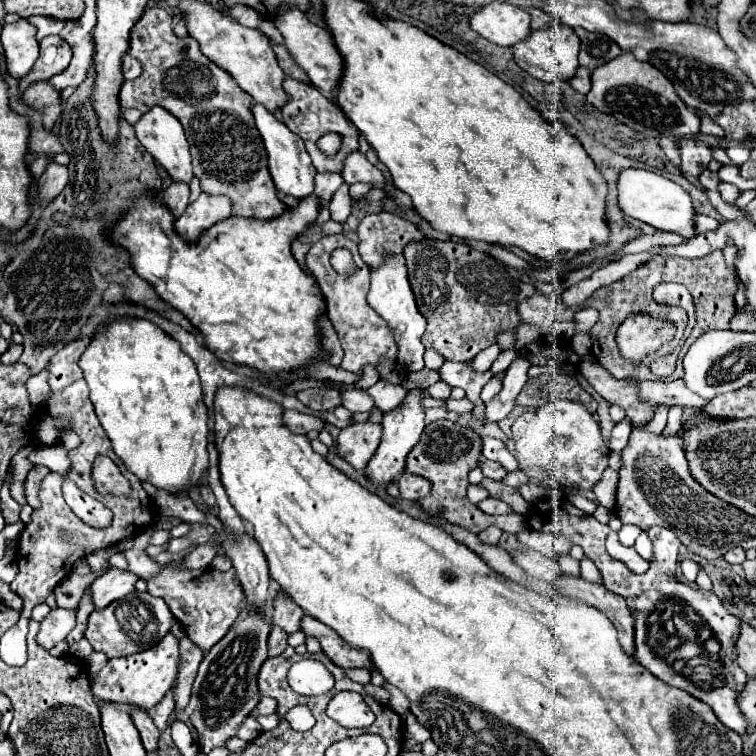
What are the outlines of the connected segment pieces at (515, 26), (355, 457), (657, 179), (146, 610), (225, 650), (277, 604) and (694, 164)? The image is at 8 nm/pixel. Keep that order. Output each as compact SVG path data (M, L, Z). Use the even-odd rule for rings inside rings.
M501 1L481 7L469 23L475 33L503 47L511 47L531 33L529 13L517 5L507 5Z
M355 423L341 429L337 453L355 469L365 469L369 457L377 451L377 441L381 441L381 423Z
M623 169L617 179L617 201L627 217L643 221L655 229L679 233L683 237L693 237L693 205L689 193L677 183L645 169Z
M133 593L121 601L113 601L105 609L95 609L89 615L85 639L95 651L105 653L109 659L125 657L139 651L145 651L159 643L167 631L173 627L173 613L169 611L165 599L153 597L149 593Z
M247 613L231 625L229 633L205 655L199 665L191 701L183 711L173 711L169 723L175 719L183 721L193 735L193 741L201 747L203 753L209 753L213 747L225 745L227 737L233 737L243 719L255 709L261 695L257 689L257 671L267 659L267 635L271 631L271 619L265 615Z
M279 589L273 597L273 625L281 627L285 633L295 633L301 629L301 617L303 611L295 605L295 601L289 601L289 595Z
M693 139L681 141L679 147L681 147L681 171L685 175L699 177L707 169L707 163L713 159L711 149L705 143Z

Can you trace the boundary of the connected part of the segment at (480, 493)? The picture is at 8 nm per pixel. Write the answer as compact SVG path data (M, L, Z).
M469 485L469 489L467 489L467 499L469 499L473 505L481 503L485 497L489 497L487 489L483 489L483 487L477 487L477 485Z

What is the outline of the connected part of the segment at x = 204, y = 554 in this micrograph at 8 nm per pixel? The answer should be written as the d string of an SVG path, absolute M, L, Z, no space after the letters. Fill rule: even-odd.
M205 543L205 545L197 545L189 555L185 555L183 563L185 569L207 569L213 557L215 557L215 549L209 543Z

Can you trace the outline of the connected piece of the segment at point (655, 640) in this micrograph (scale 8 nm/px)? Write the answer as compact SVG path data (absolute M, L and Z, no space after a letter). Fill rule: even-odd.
M575 509L575 541L573 543L581 545L585 551L585 557L589 557L597 565L597 569L603 575L603 585L609 591L621 595L623 599L633 599L633 605L629 605L629 611L633 613L633 619L635 619L635 635L637 635L637 631L639 631L639 635L649 635L649 649L637 651L637 645L635 645L635 659L649 657L649 671L655 677L663 679L665 683L669 683L673 687L685 689L693 697L705 701L715 711L715 715L719 717L719 721L725 727L737 731L739 735L747 735L747 721L735 703L737 693L743 689L743 685L747 681L747 675L735 663L735 639L739 637L739 619L733 617L725 609L723 601L713 591L703 591L703 589L691 587L675 577L675 557L677 557L681 541L675 537L675 533L671 529L661 529L659 525L653 525L645 532L653 543L653 559L649 561L649 569L644 574L637 575L625 563L613 559L605 551L605 537L609 533L609 527L599 523L593 515L587 515L587 513ZM639 599L643 599L643 605L649 605L649 615L643 615L643 605L637 605L637 603L641 603Z

